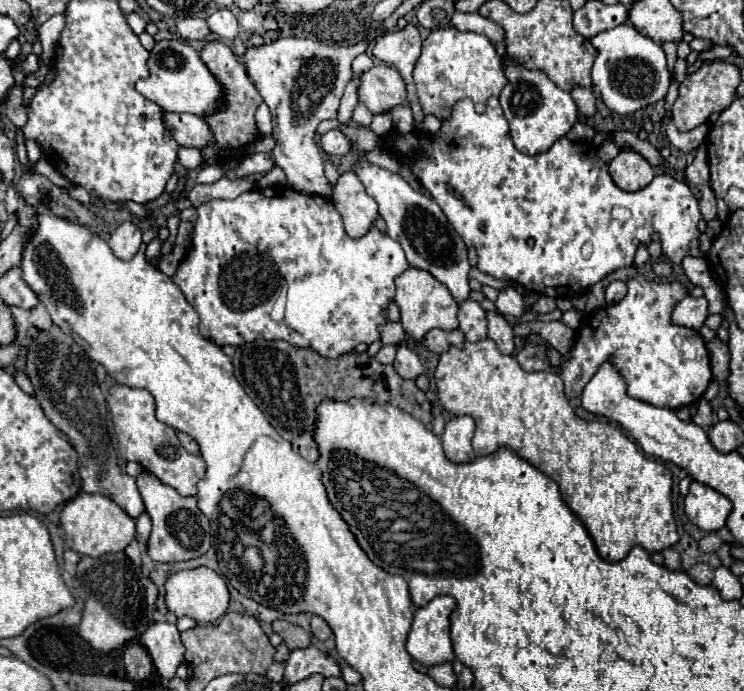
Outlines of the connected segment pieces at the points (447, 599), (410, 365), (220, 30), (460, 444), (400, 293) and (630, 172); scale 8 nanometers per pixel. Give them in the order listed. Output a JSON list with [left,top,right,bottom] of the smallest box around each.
[[406,596,456,666],[394,344,424,380],[206,8,238,40],[442,416,476,464],[396,268,458,340],[608,150,656,192]]

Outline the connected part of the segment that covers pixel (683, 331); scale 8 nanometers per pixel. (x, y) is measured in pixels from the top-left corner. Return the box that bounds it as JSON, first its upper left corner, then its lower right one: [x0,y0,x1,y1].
[560,274,712,410]

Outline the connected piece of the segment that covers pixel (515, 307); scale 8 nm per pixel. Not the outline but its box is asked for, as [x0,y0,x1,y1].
[496,288,524,318]

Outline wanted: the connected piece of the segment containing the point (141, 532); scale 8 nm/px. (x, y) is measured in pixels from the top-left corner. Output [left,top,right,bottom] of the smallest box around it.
[136,512,152,540]

